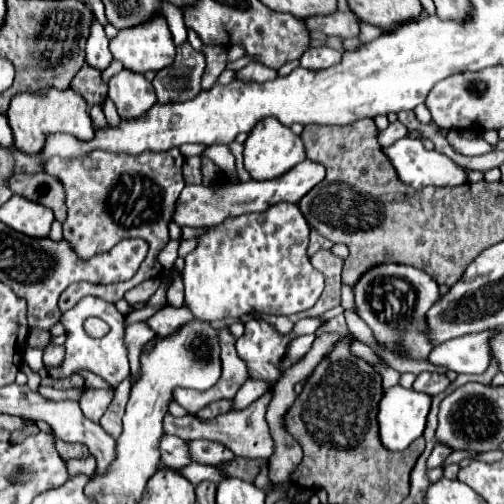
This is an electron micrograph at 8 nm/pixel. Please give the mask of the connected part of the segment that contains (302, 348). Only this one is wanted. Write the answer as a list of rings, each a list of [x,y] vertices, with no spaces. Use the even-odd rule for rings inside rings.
[[[314,334],[294,338],[294,340],[290,342],[290,352],[286,354],[286,360],[282,362],[282,368],[286,370],[286,368],[292,366],[296,360],[300,360],[300,358],[310,350],[310,342],[314,342]]]

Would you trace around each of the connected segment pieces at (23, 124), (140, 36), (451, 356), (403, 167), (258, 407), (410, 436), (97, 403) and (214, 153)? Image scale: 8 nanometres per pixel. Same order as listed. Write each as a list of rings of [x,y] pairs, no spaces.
[[[70,88],[66,92],[50,90],[50,92],[38,92],[38,94],[18,94],[12,98],[10,108],[8,108],[8,122],[14,132],[14,144],[20,152],[28,156],[38,156],[42,152],[46,136],[56,134],[56,132],[66,132],[72,134],[78,140],[92,140],[94,138],[94,126],[88,114],[88,104],[72,92]]]
[[[158,14],[148,24],[142,24],[138,28],[130,28],[130,30],[120,30],[118,36],[110,40],[110,52],[112,52],[114,60],[118,60],[126,70],[136,72],[136,74],[146,74],[148,70],[158,72],[158,70],[170,66],[176,56],[176,46],[172,42],[172,34],[168,30],[166,18],[162,14]]]
[[[498,330],[466,334],[442,342],[430,354],[430,362],[446,366],[458,374],[482,374],[492,362],[490,340]]]
[[[404,136],[404,138],[396,140],[392,146],[384,148],[384,154],[388,156],[388,160],[392,162],[392,166],[396,168],[398,180],[404,182],[404,184],[408,184],[408,186],[412,186],[414,190],[422,190],[426,186],[438,186],[438,188],[452,186],[454,188],[454,186],[462,186],[462,184],[468,182],[468,174],[466,174],[466,170],[462,166],[454,164],[448,156],[444,156],[440,152],[434,152],[434,150],[428,152],[422,146],[422,142],[416,140],[416,138]]]
[[[268,392],[262,398],[258,398],[254,404],[250,404],[250,408],[244,408],[244,410],[238,410],[238,412],[220,414],[220,416],[216,416],[212,420],[198,420],[192,414],[186,414],[182,418],[174,418],[174,416],[166,414],[164,416],[164,432],[172,434],[172,436],[178,436],[178,438],[182,438],[186,442],[192,442],[192,440],[214,440],[214,442],[220,442],[226,448],[230,448],[236,456],[268,460],[274,454],[274,440],[272,440],[272,436],[268,432],[268,424],[264,420],[266,406],[268,406],[270,398],[272,398],[272,394]]]
[[[402,386],[388,388],[378,412],[382,444],[386,444],[390,450],[408,448],[422,436],[430,406],[432,396],[428,394]]]
[[[106,388],[106,390],[86,390],[80,396],[80,408],[92,422],[100,422],[102,414],[108,410],[112,398],[114,398],[114,392],[110,388]]]
[[[208,146],[204,156],[208,156],[210,160],[214,160],[214,164],[226,174],[230,176],[230,180],[240,180],[238,178],[238,172],[236,172],[236,160],[234,156],[230,154],[230,150],[226,146]]]

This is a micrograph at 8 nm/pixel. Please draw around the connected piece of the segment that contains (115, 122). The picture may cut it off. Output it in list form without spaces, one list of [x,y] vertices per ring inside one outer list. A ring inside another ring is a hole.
[[[110,98],[104,102],[104,114],[106,114],[106,120],[108,120],[108,124],[112,126],[112,128],[118,128],[120,126],[120,116],[118,116],[118,112],[116,112],[116,106],[110,102]]]

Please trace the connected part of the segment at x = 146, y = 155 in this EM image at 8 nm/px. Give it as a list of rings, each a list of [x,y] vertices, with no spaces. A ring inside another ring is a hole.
[[[172,148],[170,152],[142,152],[138,156],[92,150],[82,158],[64,160],[60,156],[52,156],[46,162],[46,172],[58,178],[64,186],[68,206],[68,218],[64,222],[64,240],[72,246],[80,260],[90,260],[92,256],[110,250],[124,238],[144,238],[150,244],[148,256],[140,264],[136,276],[132,276],[130,280],[108,286],[92,282],[76,282],[68,286],[60,296],[62,312],[74,308],[84,296],[96,296],[114,304],[124,298],[130,288],[162,274],[162,266],[156,256],[170,240],[168,222],[174,216],[176,200],[184,188],[182,164],[184,156],[178,148]]]

